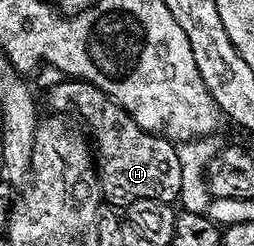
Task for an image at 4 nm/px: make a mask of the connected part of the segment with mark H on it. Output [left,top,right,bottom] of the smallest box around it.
[52,79,182,209]

